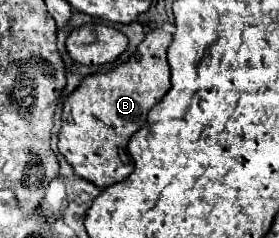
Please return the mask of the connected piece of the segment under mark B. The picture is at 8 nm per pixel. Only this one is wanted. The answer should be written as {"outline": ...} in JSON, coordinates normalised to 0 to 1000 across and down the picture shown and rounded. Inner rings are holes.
{"outline":[[[552,122],[495,189],[487,223],[416,290],[387,307],[337,307],[294,340],[294,357],[244,399],[222,466],[222,542],[208,567],[208,626],[237,651],[265,727],[358,794],[444,761],[480,685],[466,685],[452,601],[523,517],[530,466],[609,374],[609,282],[595,256],[616,139],[595,122]]]}

